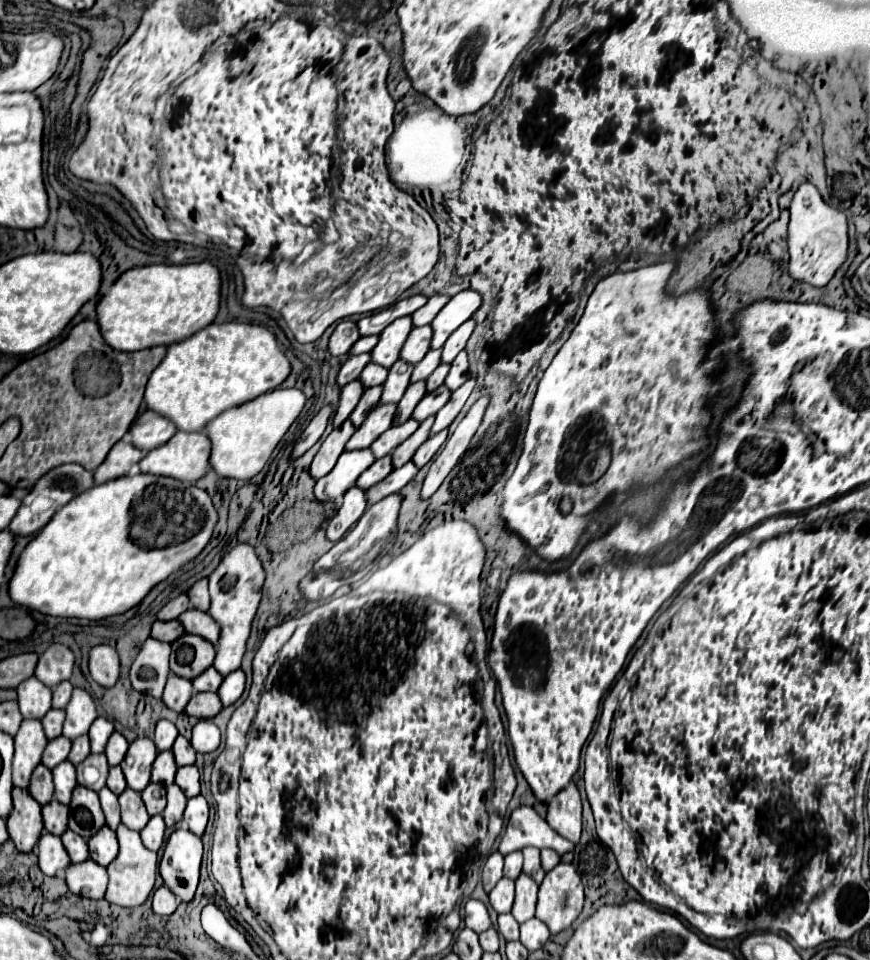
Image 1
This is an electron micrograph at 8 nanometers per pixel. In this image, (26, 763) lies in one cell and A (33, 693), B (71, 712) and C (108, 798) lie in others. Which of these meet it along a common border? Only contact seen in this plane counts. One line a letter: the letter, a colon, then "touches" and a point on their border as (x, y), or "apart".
A: touches (31, 718)
B: apart
C: apart

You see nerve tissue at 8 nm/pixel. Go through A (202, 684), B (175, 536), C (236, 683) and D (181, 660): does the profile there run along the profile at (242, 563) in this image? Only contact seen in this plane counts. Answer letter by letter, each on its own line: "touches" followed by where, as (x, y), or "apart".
A: touches (217, 670)
B: apart
C: touches (230, 671)
D: touches (214, 655)

